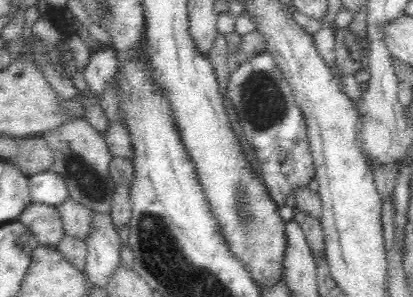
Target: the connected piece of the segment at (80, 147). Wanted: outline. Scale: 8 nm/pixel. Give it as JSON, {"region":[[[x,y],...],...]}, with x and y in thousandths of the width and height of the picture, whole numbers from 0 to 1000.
{"region":[[[169,394],[143,428],[114,438],[102,465],[126,502],[133,532],[126,572],[157,606],[169,670],[220,714],[269,721],[278,616],[266,596],[262,552],[271,529],[242,441],[228,434],[208,397]]]}

